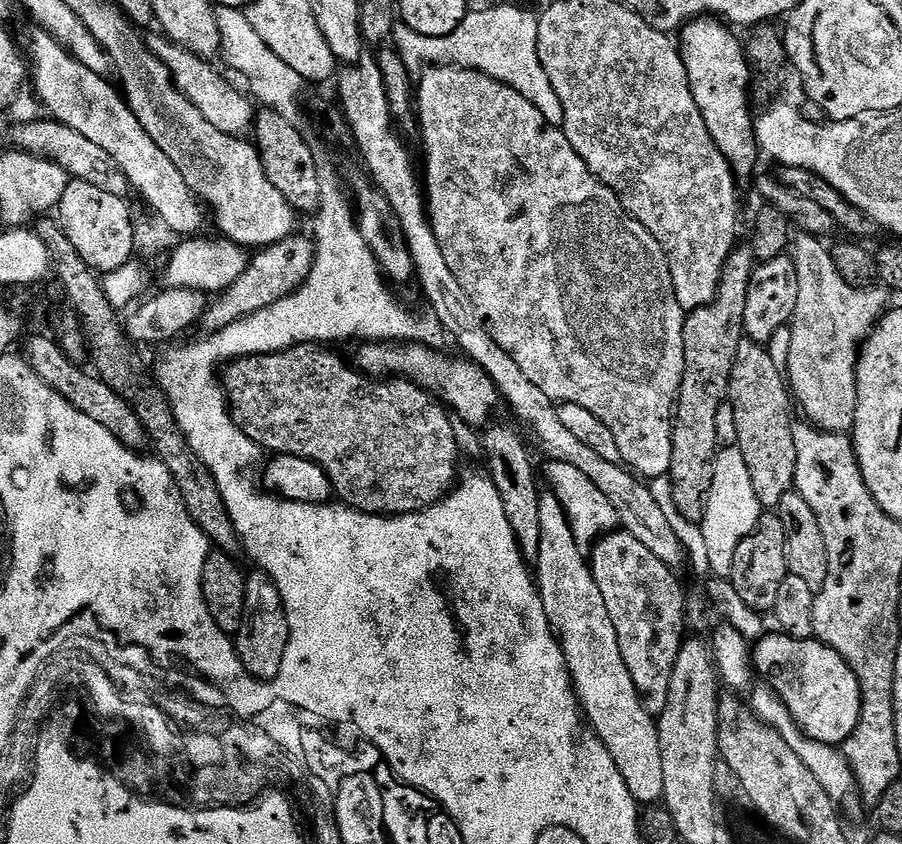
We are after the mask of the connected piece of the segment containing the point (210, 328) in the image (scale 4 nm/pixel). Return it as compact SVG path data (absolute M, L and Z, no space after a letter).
M299 234L287 236L282 242L259 249L249 259L246 270L242 270L240 277L207 305L204 315L199 320L199 327L204 327L203 331L208 334L216 332L235 320L246 318L258 310L265 310L274 302L286 298L304 283L310 274L315 260L315 250L313 241L307 235L304 237Z

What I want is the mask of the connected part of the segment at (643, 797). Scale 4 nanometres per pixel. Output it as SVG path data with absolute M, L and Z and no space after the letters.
M550 490L540 493L538 519L542 526L542 542L534 562L534 579L540 589L548 623L554 626L560 647L564 649L564 660L572 675L572 687L576 689L583 715L591 731L614 758L637 805L663 801L662 736L656 733L657 721L646 714L642 706L630 670L626 670L626 662L622 662L618 634L614 622L610 622L610 610L606 610L602 590L598 590L598 582L594 582L589 557L574 538L564 507Z

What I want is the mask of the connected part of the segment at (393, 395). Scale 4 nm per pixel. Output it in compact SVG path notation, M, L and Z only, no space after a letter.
M319 343L300 344L288 348L284 352L266 353L265 356L242 357L233 360L222 372L223 390L227 396L228 409L233 422L242 430L244 436L249 436L261 449L282 456L297 456L303 460L322 466L322 470L330 478L332 491L349 508L357 508L366 516L405 516L411 512L420 512L432 504L437 504L452 491L458 480L456 459L460 456L460 444L456 441L456 428L449 409L431 391L425 390L419 383L407 378L376 378L372 379L348 364L340 356L327 352L327 347Z

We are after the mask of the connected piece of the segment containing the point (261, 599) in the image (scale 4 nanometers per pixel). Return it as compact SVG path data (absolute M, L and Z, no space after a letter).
M259 570L247 573L245 579L244 624L235 633L236 653L242 666L255 680L272 682L284 668L284 655L288 652L288 623L282 606L282 598L272 585L272 579Z

